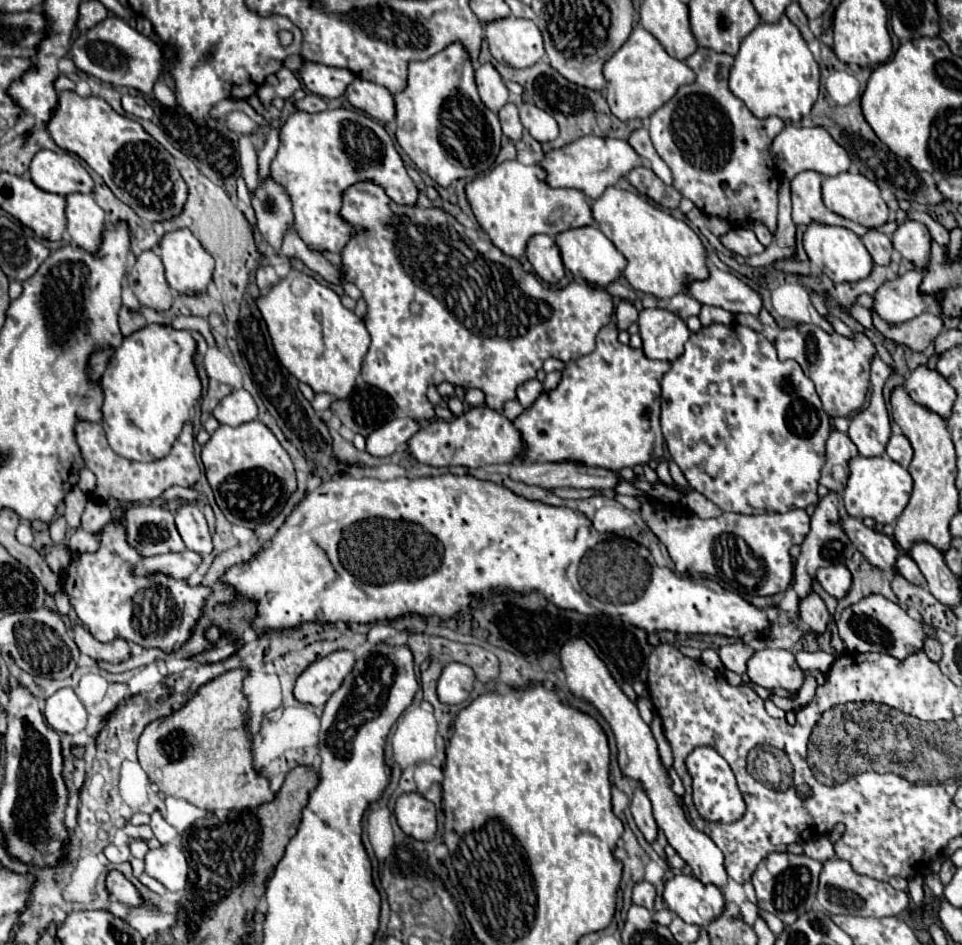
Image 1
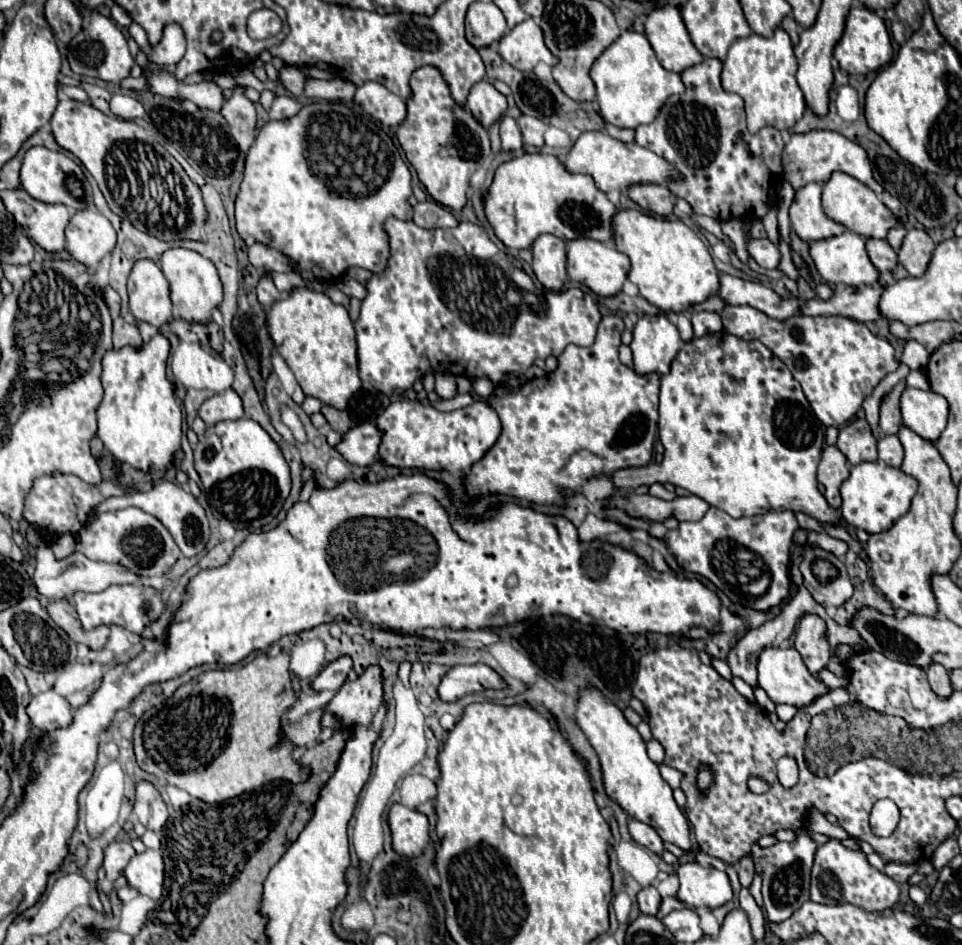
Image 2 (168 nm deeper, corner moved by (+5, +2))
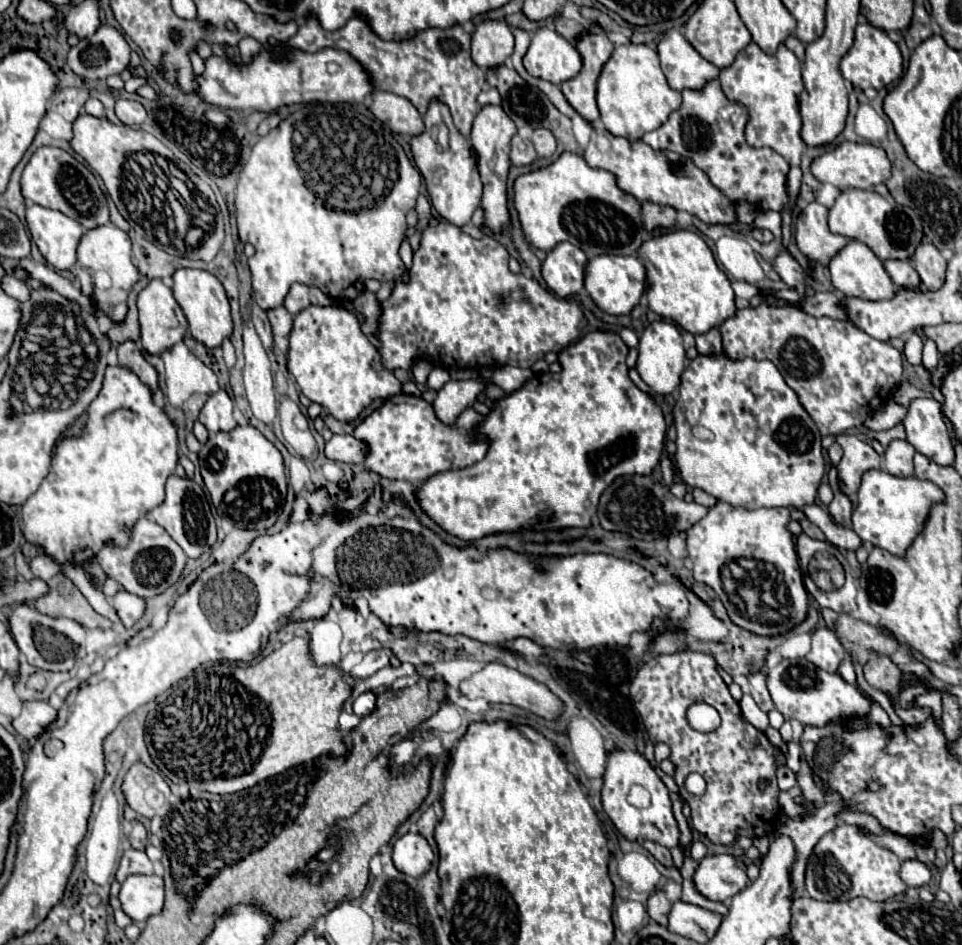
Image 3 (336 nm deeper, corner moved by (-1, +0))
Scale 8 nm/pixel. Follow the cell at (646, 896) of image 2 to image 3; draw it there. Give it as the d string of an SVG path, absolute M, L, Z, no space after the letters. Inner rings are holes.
M656 890L654 894L650 894L646 910L648 910L648 916L650 916L654 922L658 922L658 924L666 926L670 908L672 908L672 902L664 896L664 892L662 892L662 890Z

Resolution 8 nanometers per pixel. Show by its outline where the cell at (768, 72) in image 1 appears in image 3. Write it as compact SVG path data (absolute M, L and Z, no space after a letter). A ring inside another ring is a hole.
M750 42L738 52L730 68L720 70L720 84L728 100L740 102L748 108L750 122L746 124L746 140L750 146L770 146L772 150L784 154L790 166L800 166L802 150L802 120L798 112L798 96L804 88L800 76L800 60L784 44L774 56L762 52L762 48Z

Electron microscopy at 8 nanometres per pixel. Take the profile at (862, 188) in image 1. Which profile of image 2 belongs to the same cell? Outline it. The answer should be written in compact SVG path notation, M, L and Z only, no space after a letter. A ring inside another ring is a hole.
M844 172L832 174L830 180L824 184L822 202L824 202L824 214L828 218L832 218L834 222L844 224L848 230L852 230L852 232L856 232L856 234L860 234L864 238L886 240L888 230L896 228L900 224L896 214L892 210L888 210L868 186L864 186L862 182L858 182L856 178L848 176Z

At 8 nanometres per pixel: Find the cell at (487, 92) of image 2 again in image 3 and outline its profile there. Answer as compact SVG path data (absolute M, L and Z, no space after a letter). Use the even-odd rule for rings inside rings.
M486 104L480 106L480 112L472 124L472 134L470 142L474 146L474 152L478 156L478 166L480 166L480 176L484 182L484 198L482 198L482 208L486 212L486 224L494 232L502 232L508 226L508 208L506 208L506 176L510 168L510 138L516 134L516 124L506 116L506 110L502 106Z

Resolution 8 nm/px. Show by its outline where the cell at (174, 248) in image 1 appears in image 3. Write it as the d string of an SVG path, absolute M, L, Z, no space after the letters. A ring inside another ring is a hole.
M178 268L172 278L174 278L174 298L184 310L184 316L190 324L192 338L208 348L220 346L222 340L232 334L230 304L220 280L214 274L200 268Z

